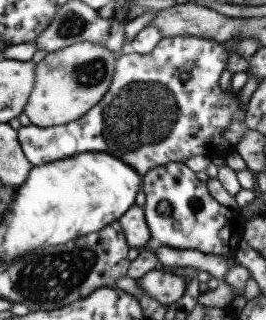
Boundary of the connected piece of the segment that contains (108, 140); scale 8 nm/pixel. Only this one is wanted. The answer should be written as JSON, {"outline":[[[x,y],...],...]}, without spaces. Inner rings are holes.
{"outline":[[[194,36],[163,38],[156,47],[154,47],[154,50],[150,51],[150,54],[136,54],[126,50],[121,57],[118,57],[116,63],[114,63],[114,75],[112,75],[112,81],[110,81],[108,91],[106,91],[105,95],[102,95],[102,99],[85,115],[82,115],[82,117],[76,119],[74,122],[66,123],[64,126],[35,127],[30,124],[16,130],[20,148],[22,148],[23,159],[32,166],[38,166],[69,158],[70,156],[81,154],[82,152],[104,152],[113,155],[114,158],[121,159],[122,162],[126,162],[130,167],[133,167],[140,176],[144,176],[146,172],[150,171],[150,168],[170,162],[180,162],[183,164],[186,159],[193,155],[202,155],[208,157],[208,159],[220,158],[222,155],[227,155],[237,148],[238,142],[244,135],[246,127],[243,123],[244,115],[237,109],[239,104],[237,94],[242,90],[232,93],[230,89],[228,89],[228,91],[222,91],[219,88],[218,80],[220,73],[222,73],[222,70],[225,68],[226,60],[227,52],[224,51],[222,44],[210,39],[200,39]],[[180,73],[186,73],[188,79],[180,79]]]}

